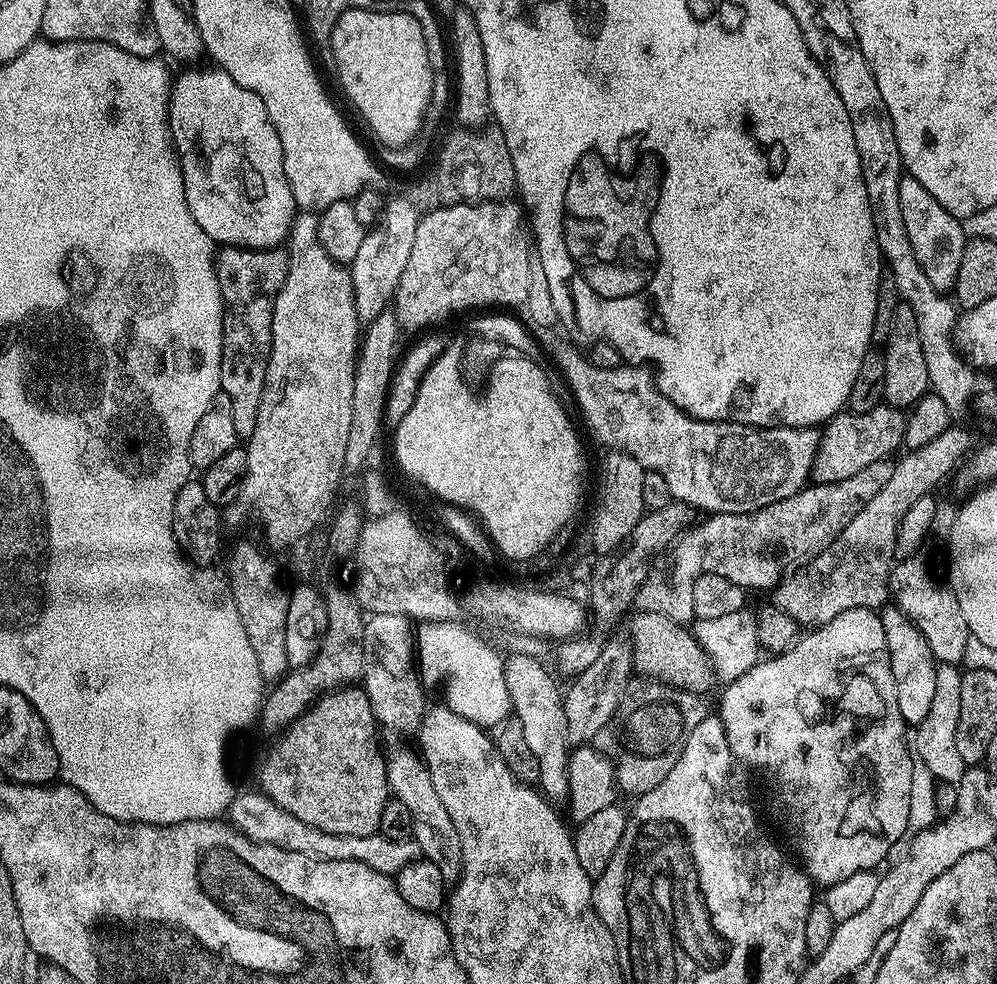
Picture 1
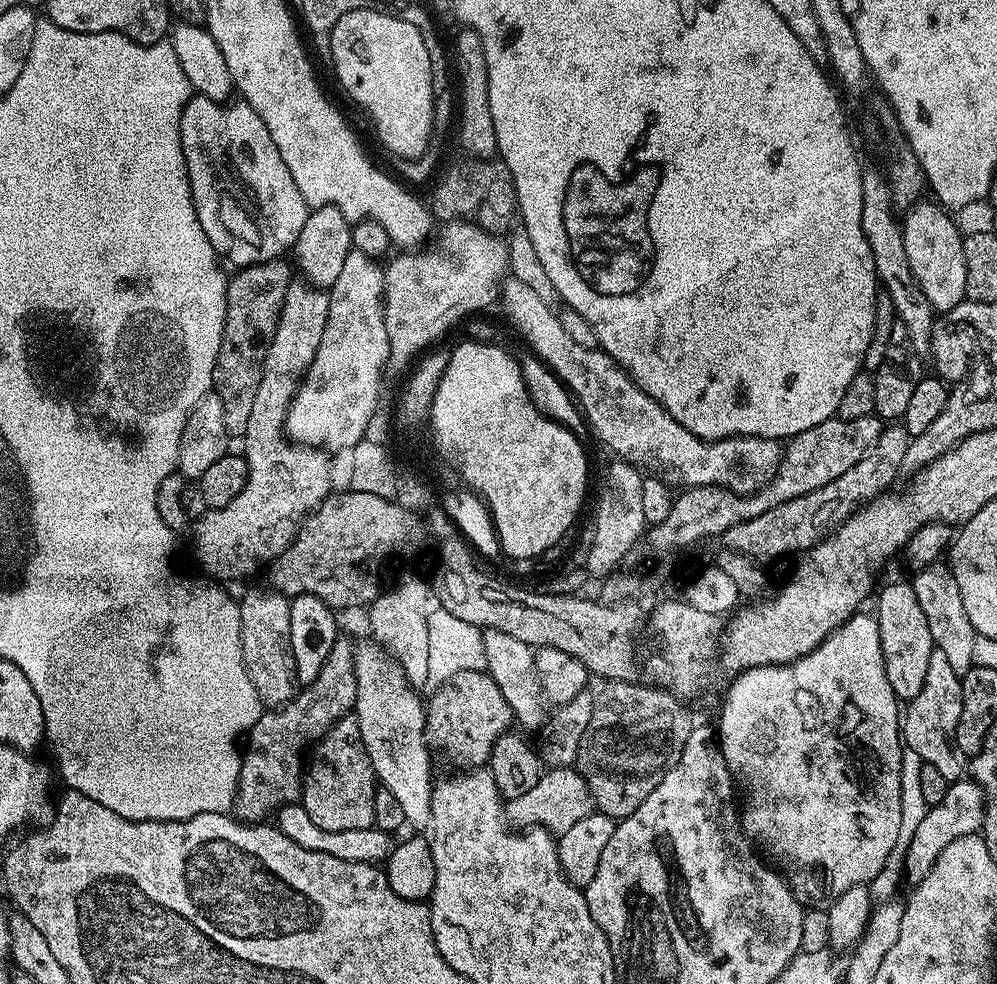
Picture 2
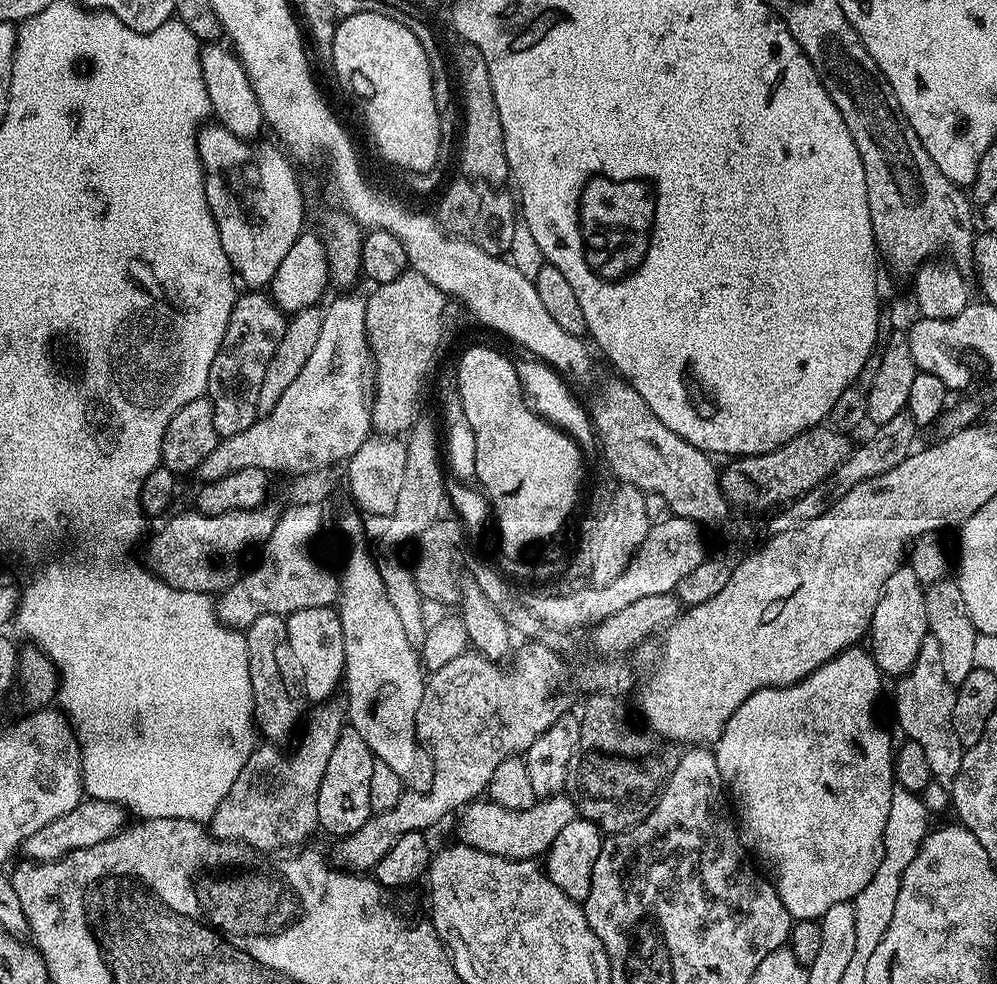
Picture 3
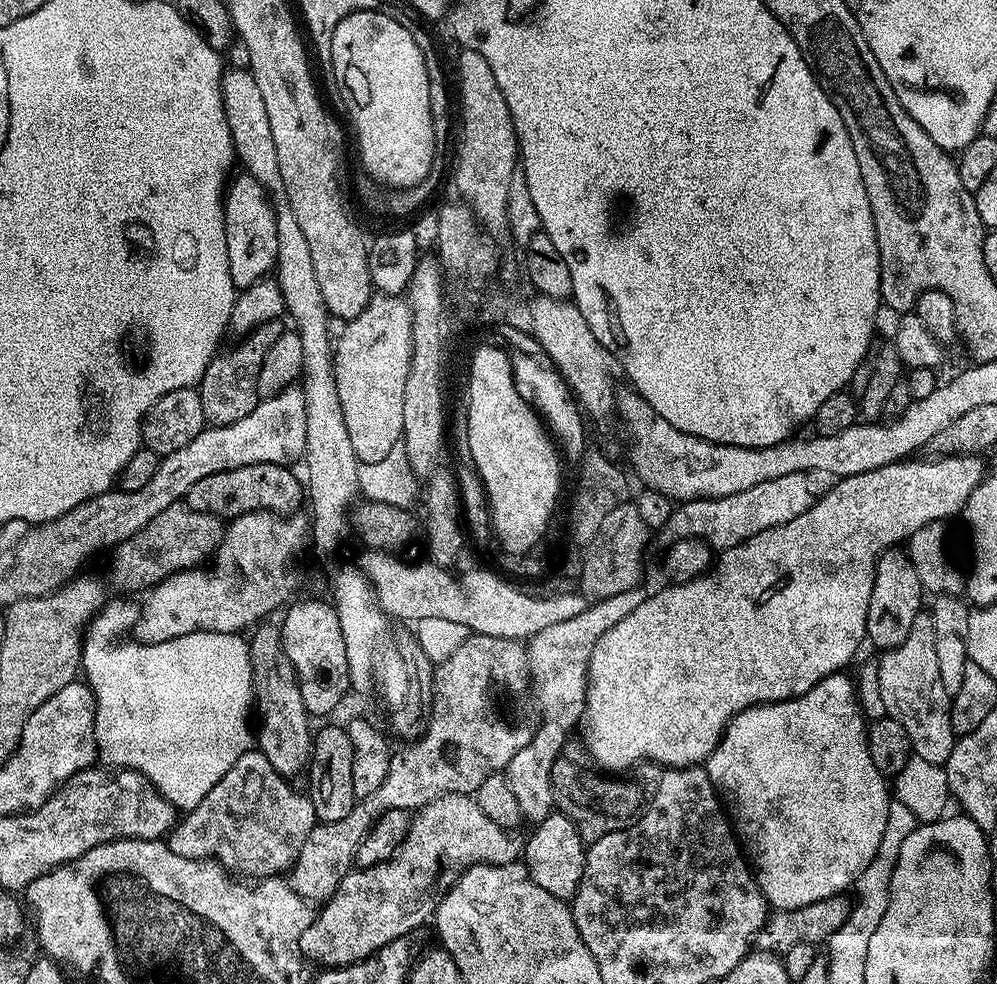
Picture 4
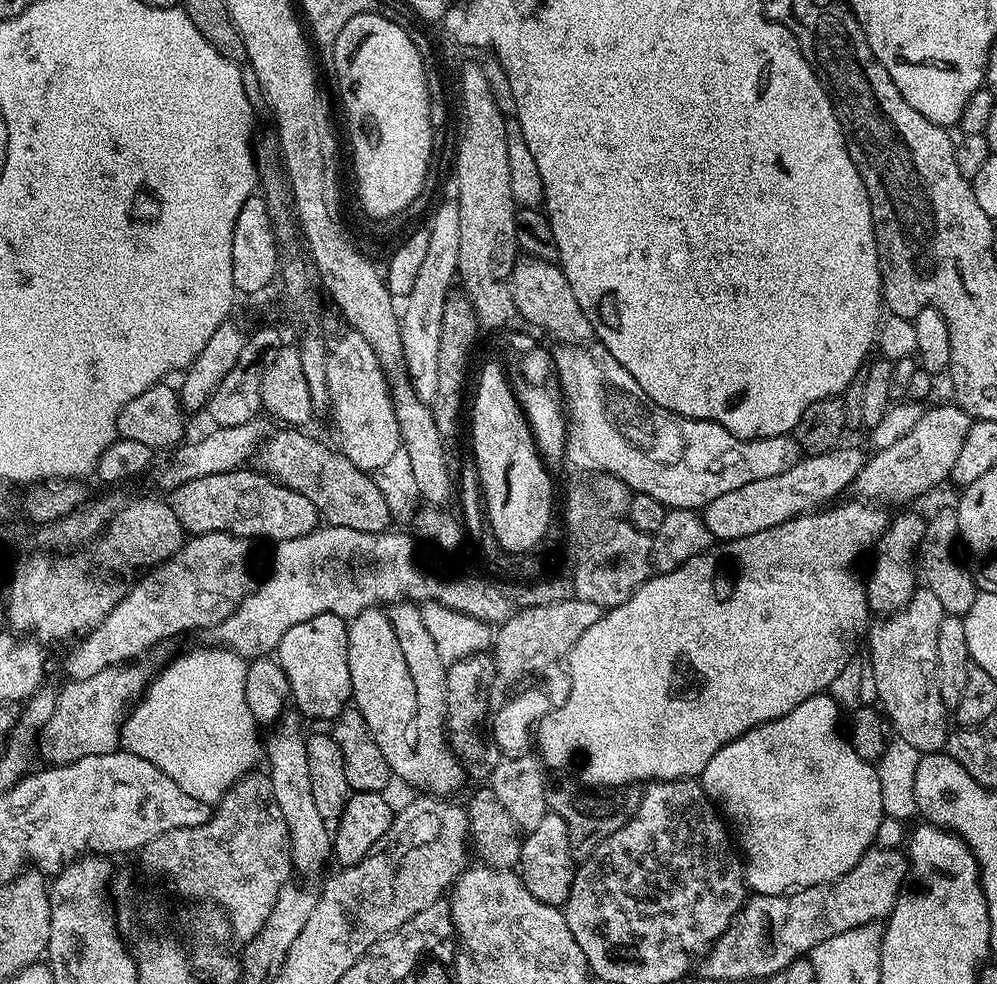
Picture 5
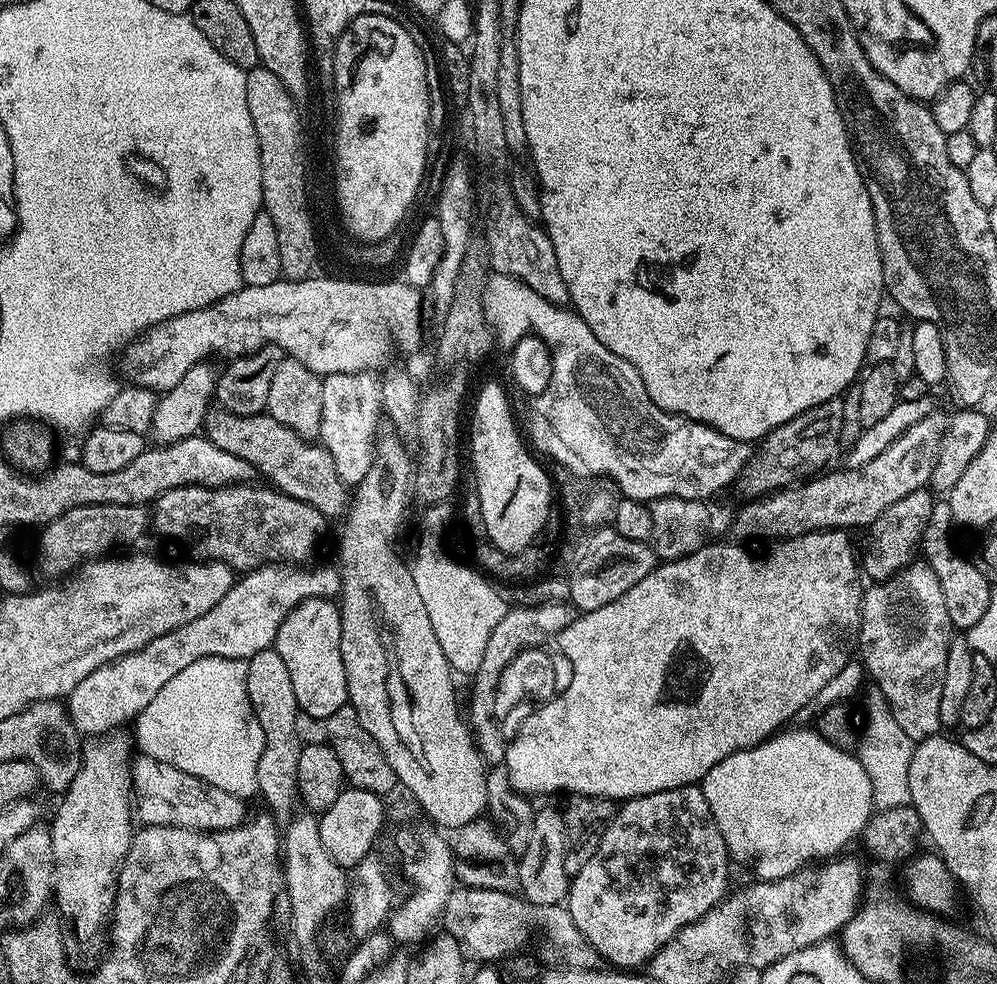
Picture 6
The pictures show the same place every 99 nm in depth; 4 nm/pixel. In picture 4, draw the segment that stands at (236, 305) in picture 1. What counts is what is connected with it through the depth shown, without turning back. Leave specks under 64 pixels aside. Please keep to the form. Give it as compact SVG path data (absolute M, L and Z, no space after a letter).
M269 322L249 332L239 341L237 348L229 350L228 354L217 355L212 365L201 378L198 391L202 398L202 410L205 421L209 425L226 427L236 423L251 414L262 397L258 390L258 374L266 362L266 354L270 354L270 346L278 342L278 338L286 331L280 322Z

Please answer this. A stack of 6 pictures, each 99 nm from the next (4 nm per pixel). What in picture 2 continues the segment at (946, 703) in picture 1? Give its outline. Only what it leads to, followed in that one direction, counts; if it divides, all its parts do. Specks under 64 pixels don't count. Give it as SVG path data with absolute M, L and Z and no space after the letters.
M933 647L926 669L926 683L918 698L907 701L902 716L902 740L917 761L934 766L949 780L961 779L966 772L966 758L956 745L958 718L962 715L962 676L950 666L946 653Z

